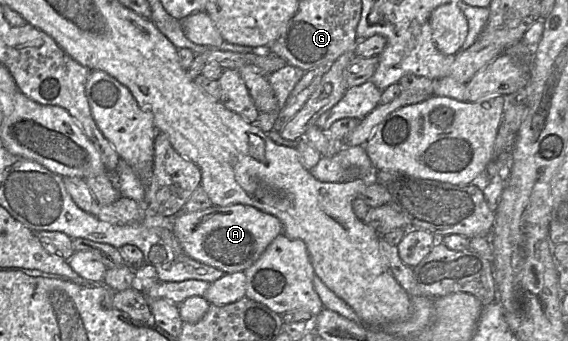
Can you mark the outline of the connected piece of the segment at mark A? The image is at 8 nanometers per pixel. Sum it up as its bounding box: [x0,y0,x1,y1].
[173,204,283,273]

